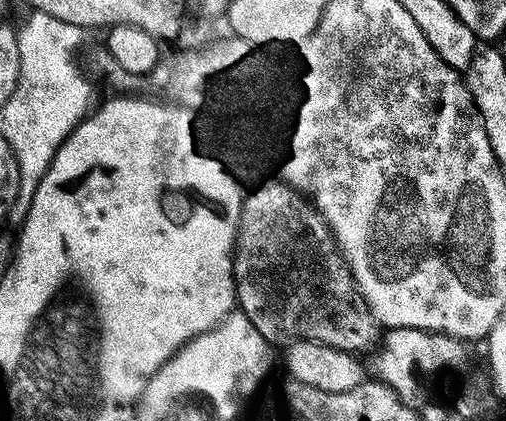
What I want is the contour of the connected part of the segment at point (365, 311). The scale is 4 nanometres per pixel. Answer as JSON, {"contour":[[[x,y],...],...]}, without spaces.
{"contour":[[[285,180],[266,182],[245,195],[238,225],[238,245],[234,251],[234,282],[238,286],[237,305],[274,348],[295,342],[315,342],[355,356],[373,355],[384,338],[384,327],[356,284],[346,257],[334,239],[324,216],[309,198],[293,190]]]}

